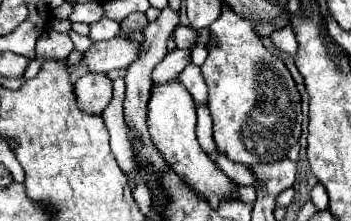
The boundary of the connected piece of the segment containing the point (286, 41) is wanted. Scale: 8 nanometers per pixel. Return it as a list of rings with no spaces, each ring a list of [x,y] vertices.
[[[285,26],[285,28],[281,28],[281,30],[277,30],[277,32],[273,32],[271,34],[271,40],[273,40],[273,44],[281,50],[281,52],[287,52],[287,54],[295,54],[295,50],[297,50],[297,40],[295,40],[295,36],[293,36],[293,30],[291,30],[291,26]]]

